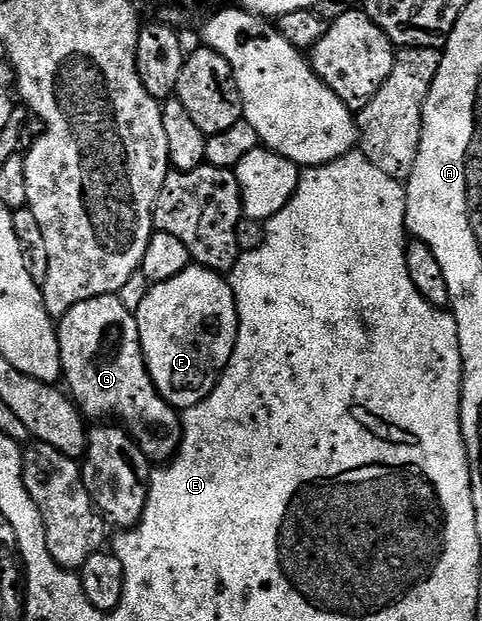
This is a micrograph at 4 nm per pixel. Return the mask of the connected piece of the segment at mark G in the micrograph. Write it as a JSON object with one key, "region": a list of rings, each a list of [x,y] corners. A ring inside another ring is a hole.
{"region":[[[101,294],[68,308],[68,312],[57,319],[62,378],[69,397],[87,419],[113,419],[130,435],[137,453],[139,450],[154,464],[162,464],[178,452],[182,420],[179,411],[158,395],[142,360],[138,319],[131,311],[130,314],[126,311],[120,299],[112,294]]]}

